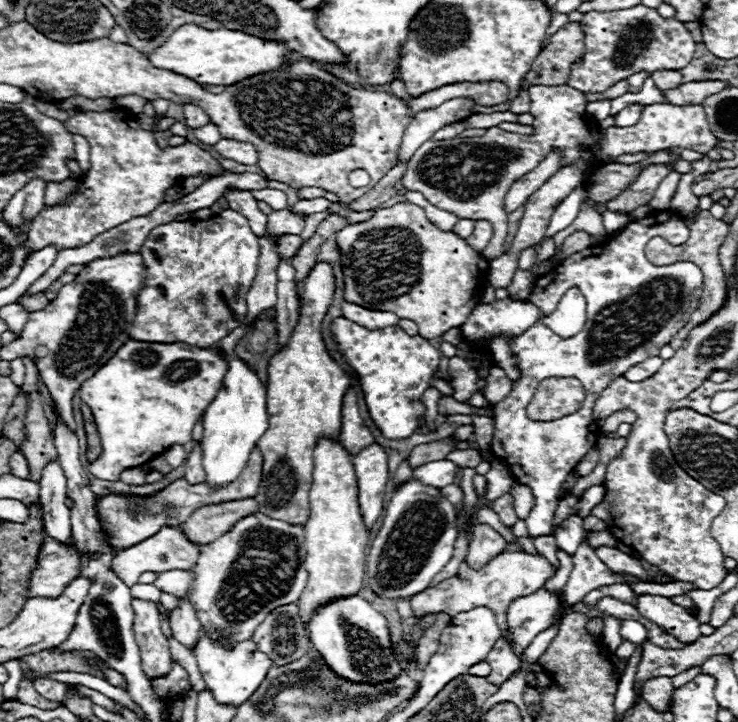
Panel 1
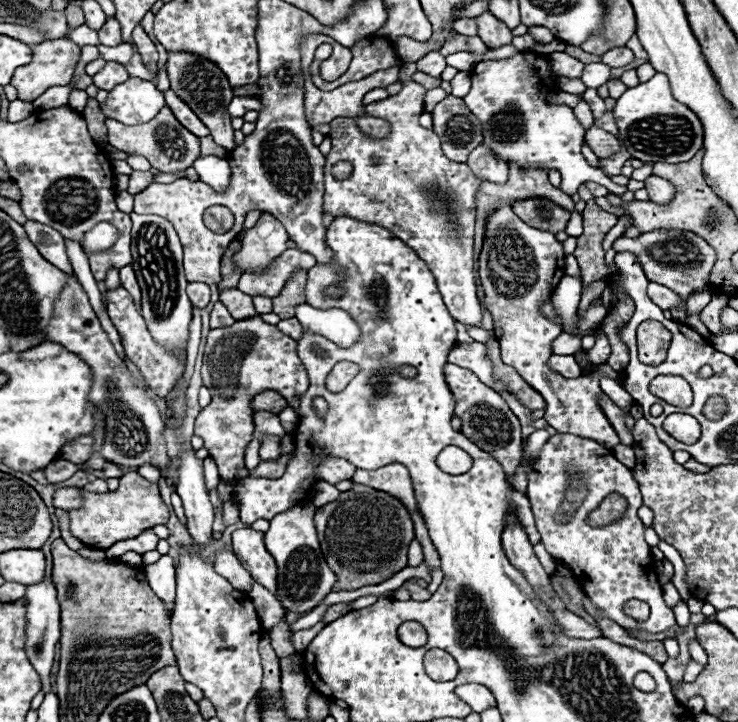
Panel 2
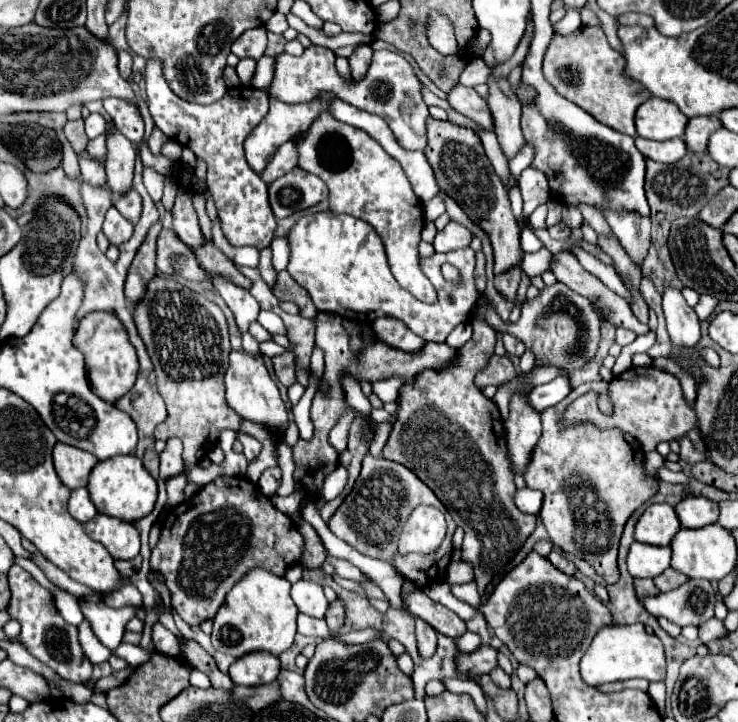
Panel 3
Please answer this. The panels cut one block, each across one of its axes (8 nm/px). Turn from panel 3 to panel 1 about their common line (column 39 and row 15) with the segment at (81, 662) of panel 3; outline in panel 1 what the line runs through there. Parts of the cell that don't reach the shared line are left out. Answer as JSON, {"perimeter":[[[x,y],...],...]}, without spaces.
{"perimeter":[[[634,6],[630,10],[598,12],[590,10],[580,20],[584,32],[584,56],[570,66],[570,86],[580,92],[602,92],[636,72],[682,70],[690,64],[696,42],[682,22],[676,18],[662,18],[656,10]]]}

